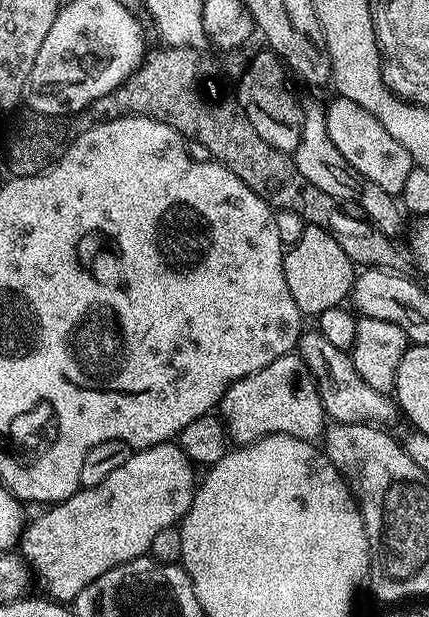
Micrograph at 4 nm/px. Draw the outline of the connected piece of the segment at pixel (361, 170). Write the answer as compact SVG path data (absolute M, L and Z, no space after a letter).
M336 95L334 99L322 119L329 130L333 146L341 150L341 158L345 158L345 162L349 162L349 166L353 166L357 174L369 178L373 186L381 186L385 194L396 198L402 197L405 181L413 167L409 150L405 150L401 142L394 140L389 135L389 130L385 130L385 126L381 126L381 122L377 122L377 118L369 114L369 110L364 110L357 106L357 102L341 95Z

